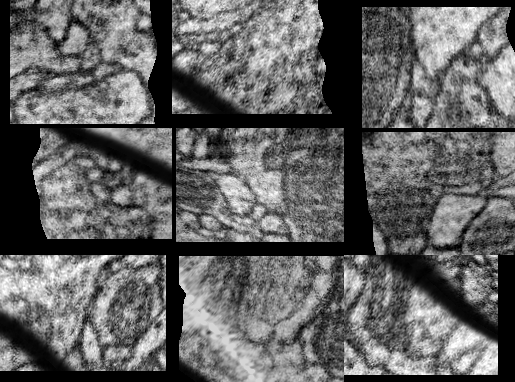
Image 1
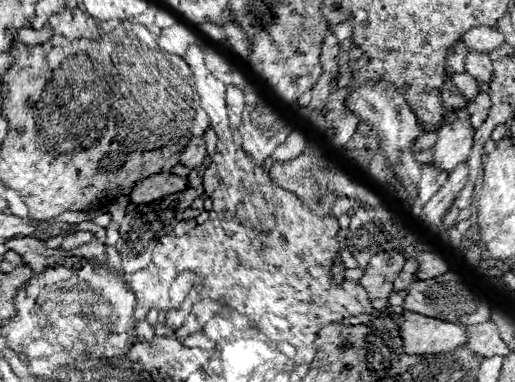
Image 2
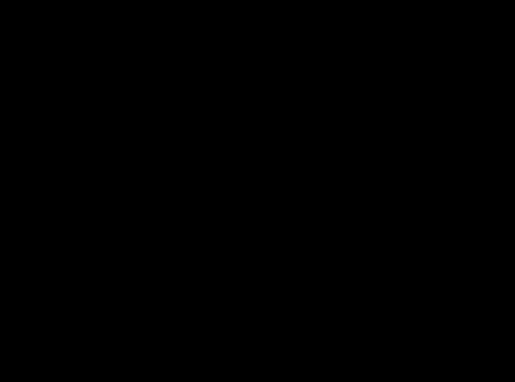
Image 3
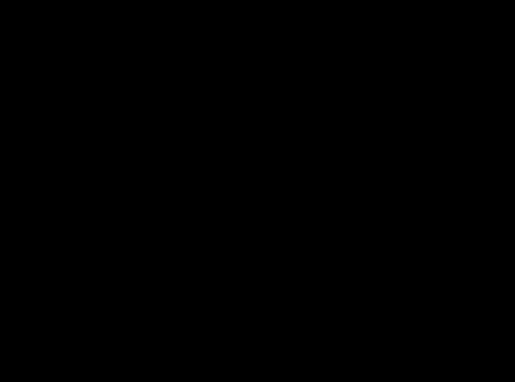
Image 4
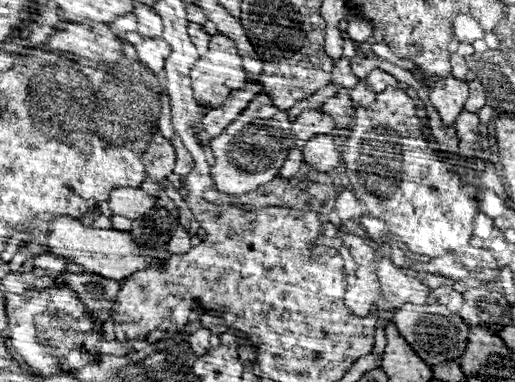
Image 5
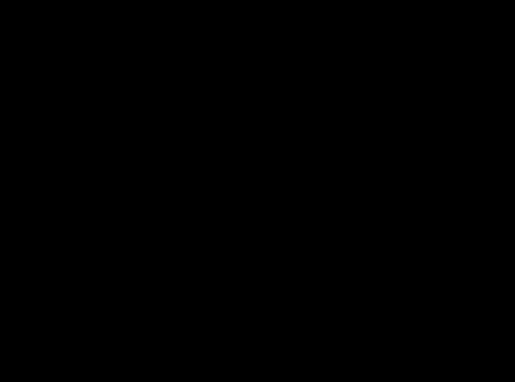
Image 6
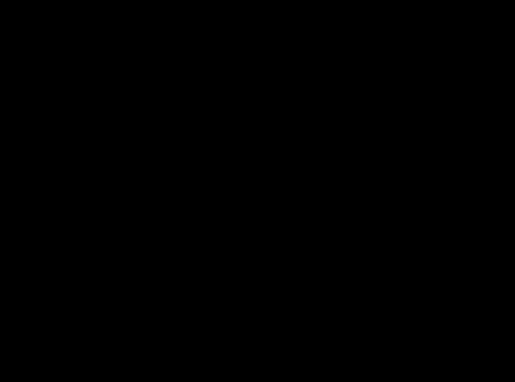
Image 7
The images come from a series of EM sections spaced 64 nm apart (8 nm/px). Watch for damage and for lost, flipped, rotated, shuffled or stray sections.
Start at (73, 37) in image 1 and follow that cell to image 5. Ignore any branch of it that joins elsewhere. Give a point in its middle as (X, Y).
(201, 39)

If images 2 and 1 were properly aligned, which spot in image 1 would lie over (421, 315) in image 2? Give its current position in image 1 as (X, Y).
(479, 208)

